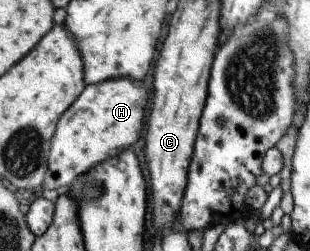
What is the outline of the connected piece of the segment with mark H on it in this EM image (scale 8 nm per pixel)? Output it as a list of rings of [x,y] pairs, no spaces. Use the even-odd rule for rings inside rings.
[[[115,78],[85,85],[55,124],[43,189],[65,190],[78,175],[127,150],[139,139],[139,131],[147,117],[145,107],[147,91],[137,81]]]

